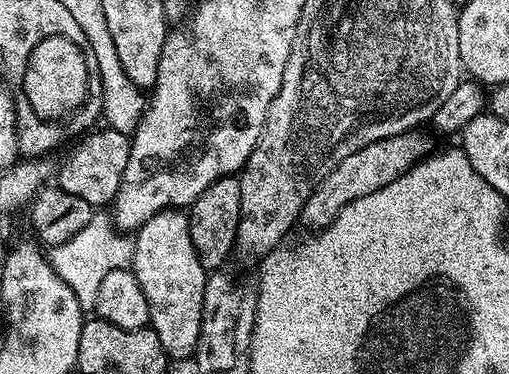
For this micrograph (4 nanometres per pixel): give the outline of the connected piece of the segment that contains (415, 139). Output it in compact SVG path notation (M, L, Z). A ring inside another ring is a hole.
M415 129L405 131L396 137L388 137L380 141L372 141L372 145L364 145L364 149L356 149L352 157L344 157L328 177L308 197L302 210L301 222L307 223L310 229L321 229L330 226L330 223L352 201L360 197L368 197L368 193L376 193L376 189L384 189L384 185L392 185L396 177L410 171L423 159L435 150L434 143L425 135L425 130ZM434 147L434 148L433 148Z

